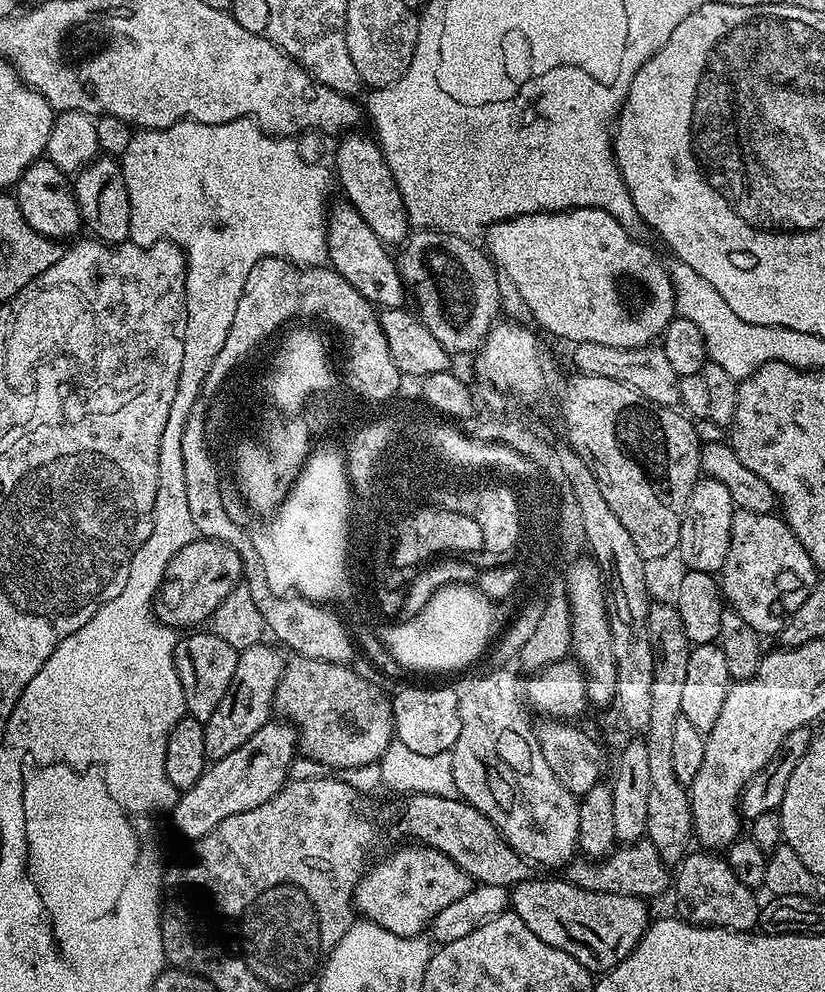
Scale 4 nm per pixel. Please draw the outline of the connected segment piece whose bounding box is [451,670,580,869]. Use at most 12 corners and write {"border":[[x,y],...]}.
{"border":[[512,670],[459,685],[456,790],[533,865],[578,852],[577,797]]}

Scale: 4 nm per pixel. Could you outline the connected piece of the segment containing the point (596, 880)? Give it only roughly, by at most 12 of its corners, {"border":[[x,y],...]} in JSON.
{"border":[[648,839],[576,858],[566,879],[591,892],[660,896],[670,868]]}

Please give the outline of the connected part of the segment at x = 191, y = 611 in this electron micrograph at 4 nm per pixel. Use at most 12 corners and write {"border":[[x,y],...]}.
{"border":[[195,538],[174,554],[154,599],[163,624],[211,621],[241,583],[242,558]]}

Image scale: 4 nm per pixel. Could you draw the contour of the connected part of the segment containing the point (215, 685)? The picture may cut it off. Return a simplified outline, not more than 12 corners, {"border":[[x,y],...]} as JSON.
{"border":[[210,630],[177,639],[187,715],[206,722],[234,678],[237,649]]}

